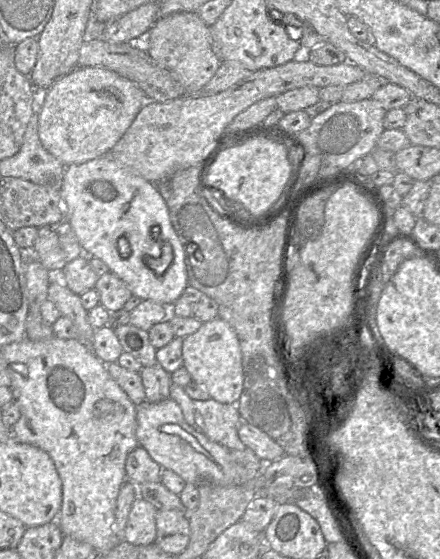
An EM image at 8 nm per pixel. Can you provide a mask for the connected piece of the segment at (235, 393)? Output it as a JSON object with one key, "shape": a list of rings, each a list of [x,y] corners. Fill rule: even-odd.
{"shape":[[[221,318],[204,322],[193,334],[182,339],[183,365],[193,382],[213,400],[222,404],[236,403],[243,390],[242,355],[233,328]]]}

